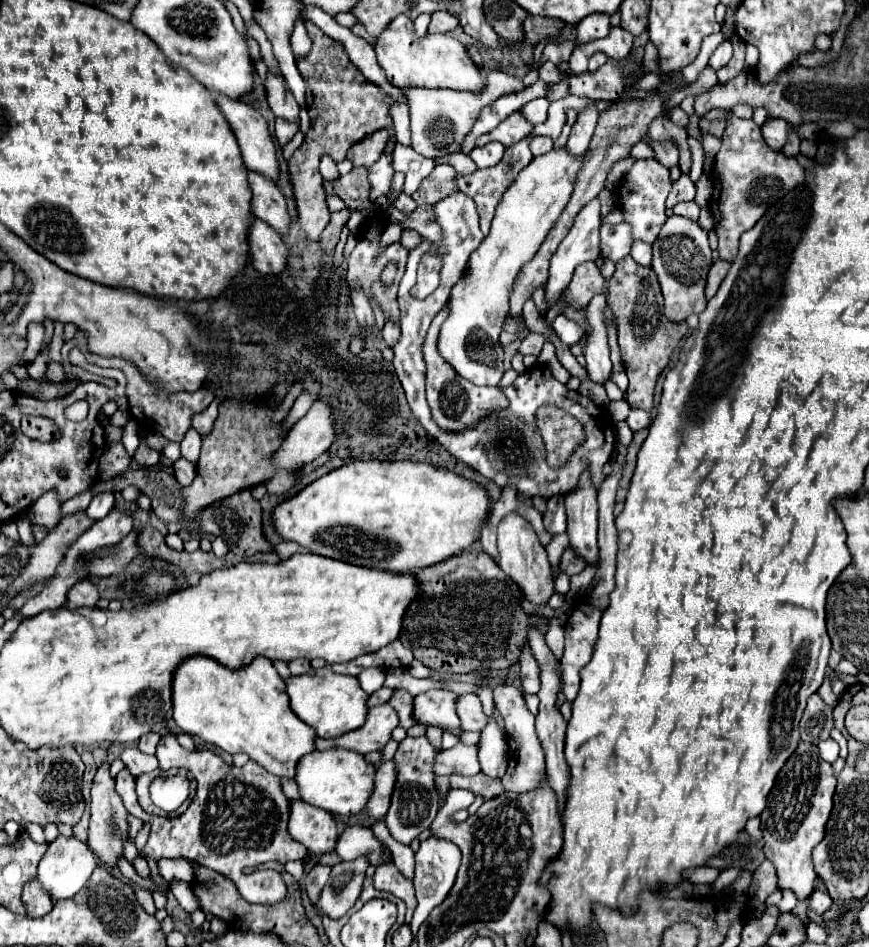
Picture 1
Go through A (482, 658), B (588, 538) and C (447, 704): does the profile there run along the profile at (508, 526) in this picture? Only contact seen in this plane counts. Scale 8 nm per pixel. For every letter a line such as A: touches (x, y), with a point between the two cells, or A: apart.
A: touches (511, 579)
B: apart
C: apart

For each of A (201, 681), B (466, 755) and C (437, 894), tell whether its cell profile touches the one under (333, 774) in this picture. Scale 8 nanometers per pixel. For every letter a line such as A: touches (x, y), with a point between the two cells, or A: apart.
A: touches (299, 759)
B: apart
C: apart

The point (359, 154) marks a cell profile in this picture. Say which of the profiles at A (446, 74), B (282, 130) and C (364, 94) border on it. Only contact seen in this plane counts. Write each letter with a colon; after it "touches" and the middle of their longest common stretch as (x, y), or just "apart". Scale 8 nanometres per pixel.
A: apart
B: apart
C: touches (362, 139)

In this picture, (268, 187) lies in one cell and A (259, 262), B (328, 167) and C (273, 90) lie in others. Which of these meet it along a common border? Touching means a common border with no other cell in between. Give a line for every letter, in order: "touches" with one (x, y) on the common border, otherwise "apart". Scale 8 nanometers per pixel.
A: touches (268, 224)
B: apart
C: apart

